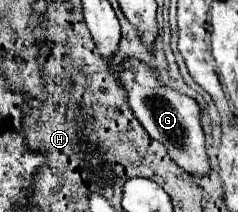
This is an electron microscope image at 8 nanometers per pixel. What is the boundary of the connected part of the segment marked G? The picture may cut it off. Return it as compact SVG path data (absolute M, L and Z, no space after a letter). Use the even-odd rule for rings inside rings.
M140 59L124 61L122 71L118 71L118 81L126 91L128 105L132 109L134 117L142 123L142 127L148 131L148 135L152 139L156 139L168 147L168 153L176 165L180 165L196 175L204 175L206 171L210 171L210 163L208 163L208 157L204 151L200 107L192 97L166 87L160 81L158 73Z

